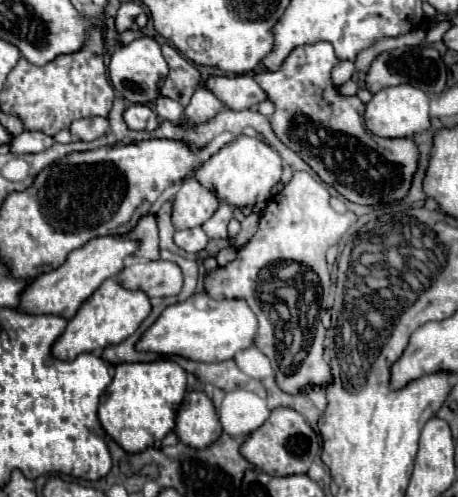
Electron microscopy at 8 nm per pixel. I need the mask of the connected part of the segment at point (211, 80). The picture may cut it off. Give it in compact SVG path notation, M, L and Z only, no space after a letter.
M248 73L236 77L210 75L206 79L206 89L212 91L228 109L234 111L256 107L260 101L266 99L266 93L262 93L258 83Z

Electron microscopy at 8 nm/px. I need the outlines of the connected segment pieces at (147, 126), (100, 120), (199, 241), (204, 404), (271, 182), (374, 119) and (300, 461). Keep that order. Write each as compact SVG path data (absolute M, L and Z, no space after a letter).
M134 103L126 109L124 121L134 131L154 131L160 125L156 113L148 105L140 105L140 103Z
M86 117L70 125L70 133L74 135L74 139L80 141L94 141L106 135L108 131L110 131L110 121L106 117Z
M192 227L192 229L182 229L182 231L176 231L174 233L174 243L188 251L188 253L198 253L206 247L208 243L208 237L204 233L202 227Z
M202 391L188 393L178 409L174 431L182 443L196 449L214 443L222 435L222 427L212 399Z
M240 137L234 143L224 145L216 155L202 163L196 171L196 181L206 185L220 201L232 207L252 207L258 201L270 197L270 189L280 181L282 175L282 159L276 151L264 145L256 137Z
M396 85L386 87L372 95L372 99L366 103L364 111L364 123L370 133L378 137L408 137L420 131L426 131L430 127L430 113L428 113L428 97L420 89L412 85Z
M278 407L270 413L270 417L262 427L258 427L254 433L250 433L244 439L240 453L264 473L276 477L298 475L298 473L306 473L310 463L314 461L318 453L318 437L298 411L288 407Z

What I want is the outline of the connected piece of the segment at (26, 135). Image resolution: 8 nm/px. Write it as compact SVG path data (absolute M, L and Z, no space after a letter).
M24 131L13 140L12 153L36 154L52 145L54 145L54 139L50 135L44 135L40 131Z

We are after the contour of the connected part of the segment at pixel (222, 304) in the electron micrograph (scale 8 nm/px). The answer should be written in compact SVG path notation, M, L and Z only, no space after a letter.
M206 293L192 295L184 303L166 307L160 317L138 339L136 351L152 351L158 355L178 355L202 363L218 363L232 359L238 349L254 343L258 321L246 301L216 301Z

